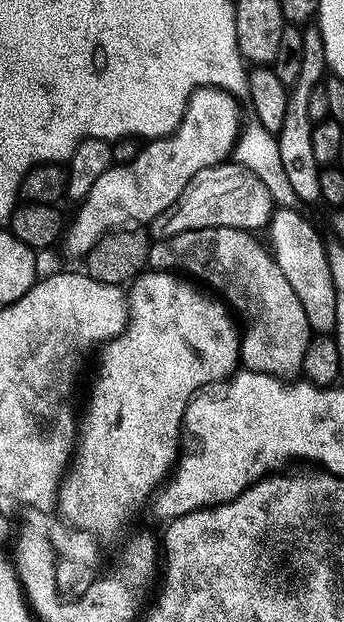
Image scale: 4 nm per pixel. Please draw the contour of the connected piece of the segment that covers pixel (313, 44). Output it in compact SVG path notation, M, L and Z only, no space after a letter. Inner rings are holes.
M309 26L302 31L301 37L303 38L303 66L299 78L289 88L287 115L283 118L283 126L276 132L275 139L279 146L279 159L283 161L283 174L287 174L287 179L291 182L291 190L295 190L298 201L304 205L318 203L321 200L319 174L322 165L315 162L315 153L311 147L311 130L315 123L311 118L311 90L315 90L322 83L321 79L327 76L327 65L321 31L316 26Z

